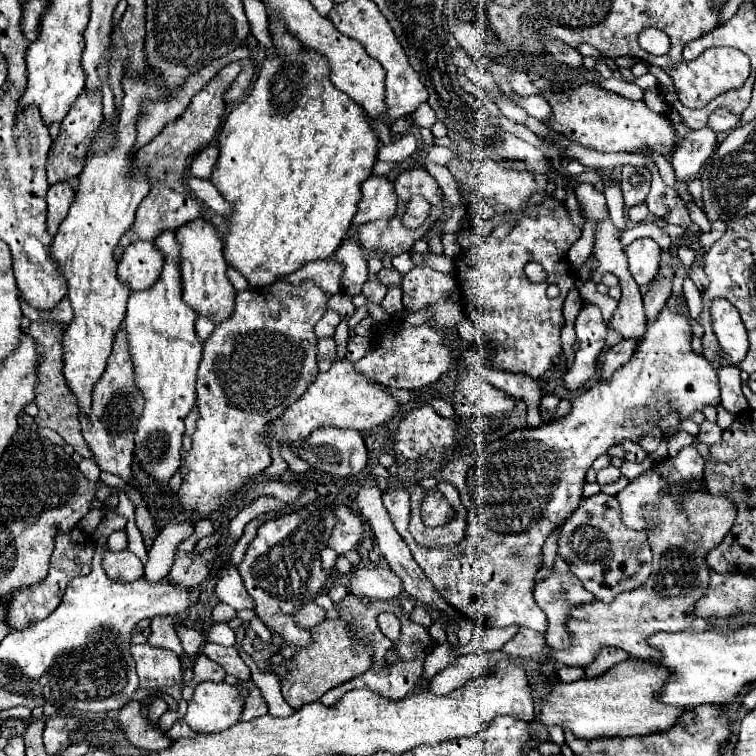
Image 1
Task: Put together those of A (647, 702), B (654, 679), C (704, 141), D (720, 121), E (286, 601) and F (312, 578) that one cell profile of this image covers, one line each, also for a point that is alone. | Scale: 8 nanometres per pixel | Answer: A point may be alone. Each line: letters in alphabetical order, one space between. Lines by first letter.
A B
C
D
E F

